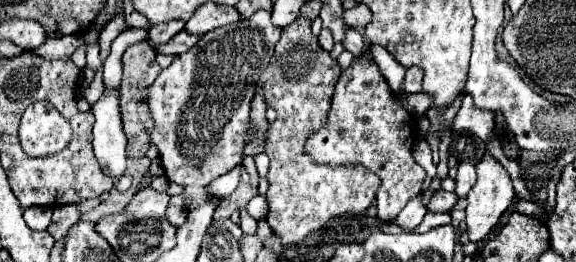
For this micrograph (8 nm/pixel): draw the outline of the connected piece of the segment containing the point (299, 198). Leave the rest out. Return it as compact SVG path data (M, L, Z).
M300 16L286 28L282 28L282 36L274 48L274 56L266 68L266 72L260 76L256 84L256 92L264 92L266 106L274 108L278 112L278 118L268 126L266 140L264 140L264 154L270 158L270 170L268 170L268 204L270 212L266 222L270 224L274 236L280 238L282 246L288 244L298 244L302 242L308 234L320 230L326 226L328 220L340 216L340 214L360 214L370 208L376 188L378 188L378 178L370 174L368 170L362 168L330 168L330 166L318 166L312 162L306 152L304 152L304 142L312 130L318 130L320 126L326 124L326 116L330 110L330 98L334 94L334 86L340 78L342 68L338 62L318 44L318 36L310 32L310 18Z

